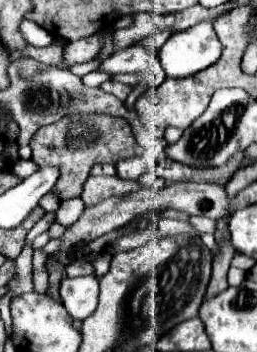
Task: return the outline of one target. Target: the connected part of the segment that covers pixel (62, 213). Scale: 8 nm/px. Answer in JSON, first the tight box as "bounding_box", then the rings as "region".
{"bounding_box":[56,197,84,227],"region":[[[78,197],[78,199],[66,199],[60,203],[58,211],[56,211],[56,219],[64,225],[64,227],[70,227],[78,221],[78,217],[82,215],[84,211],[84,201]]]}

